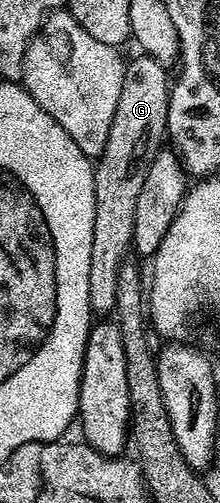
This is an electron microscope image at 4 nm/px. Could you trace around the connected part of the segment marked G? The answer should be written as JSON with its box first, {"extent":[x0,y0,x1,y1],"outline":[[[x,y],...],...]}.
{"extent":[89,54,171,318],"outline":[[[137,54],[134,60],[130,59],[126,63],[123,90],[119,93],[119,106],[115,106],[115,118],[111,118],[107,146],[103,146],[103,154],[95,160],[95,218],[91,230],[89,306],[92,315],[97,318],[109,318],[116,313],[119,270],[126,259],[125,254],[129,254],[133,247],[139,190],[143,187],[149,164],[167,140],[165,127],[171,76],[165,72],[168,72],[166,65],[144,54]]]}

